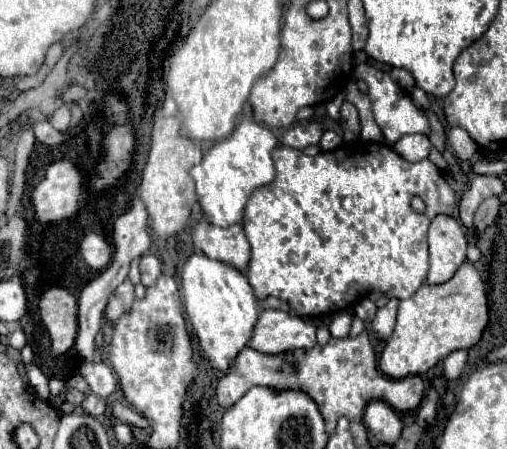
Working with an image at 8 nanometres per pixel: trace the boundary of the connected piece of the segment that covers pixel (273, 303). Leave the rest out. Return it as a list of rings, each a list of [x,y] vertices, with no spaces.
[[[277,297],[259,299],[259,307],[261,307],[261,309],[283,309],[283,311],[289,311],[289,309],[291,309],[283,299],[277,299]]]

